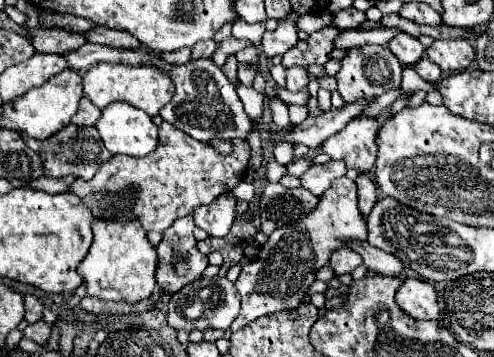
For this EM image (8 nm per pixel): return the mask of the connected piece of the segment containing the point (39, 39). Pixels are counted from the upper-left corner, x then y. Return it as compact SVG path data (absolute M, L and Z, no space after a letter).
M39 29L39 31L29 31L29 37L33 41L35 51L39 53L59 53L65 55L73 49L79 49L85 45L85 35L81 33L71 33L63 29Z

